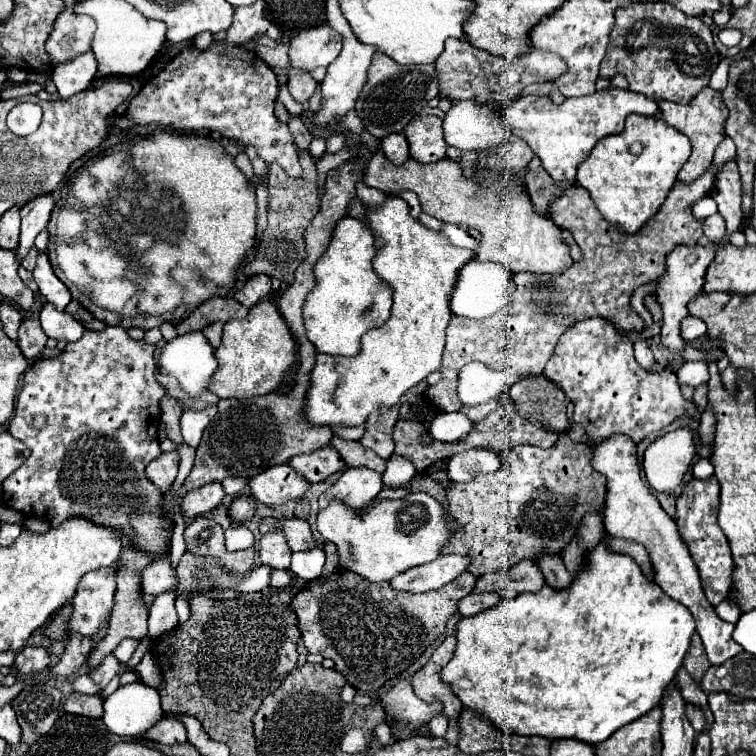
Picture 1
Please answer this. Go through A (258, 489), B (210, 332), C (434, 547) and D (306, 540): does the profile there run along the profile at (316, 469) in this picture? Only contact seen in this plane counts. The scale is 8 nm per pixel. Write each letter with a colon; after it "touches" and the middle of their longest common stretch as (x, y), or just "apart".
A: touches (298, 473)
B: apart
C: apart
D: apart

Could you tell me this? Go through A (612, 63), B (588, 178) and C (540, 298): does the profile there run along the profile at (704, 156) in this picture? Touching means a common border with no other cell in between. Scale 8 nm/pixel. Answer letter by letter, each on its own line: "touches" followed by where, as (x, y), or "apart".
A: touches (684, 104)
B: touches (684, 136)
C: touches (696, 179)

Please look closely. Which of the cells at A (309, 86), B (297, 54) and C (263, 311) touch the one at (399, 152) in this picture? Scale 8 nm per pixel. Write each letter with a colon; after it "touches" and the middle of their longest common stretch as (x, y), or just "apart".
A: apart
B: apart
C: apart

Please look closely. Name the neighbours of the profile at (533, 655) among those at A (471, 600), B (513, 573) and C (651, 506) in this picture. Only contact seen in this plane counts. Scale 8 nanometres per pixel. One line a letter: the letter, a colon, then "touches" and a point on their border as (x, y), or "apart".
A: touches (483, 611)
B: touches (532, 592)
C: touches (678, 602)

